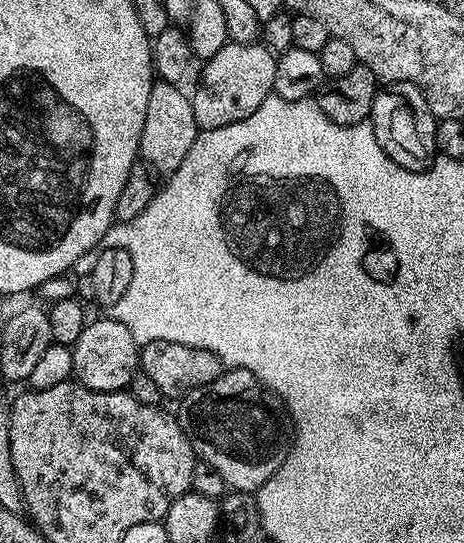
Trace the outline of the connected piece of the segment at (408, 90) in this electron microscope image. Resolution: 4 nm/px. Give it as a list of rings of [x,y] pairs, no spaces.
[[[389,83],[381,86],[374,97],[370,122],[378,145],[402,169],[423,171],[432,166],[437,158],[436,126],[437,118],[433,115],[426,97],[413,83]]]

